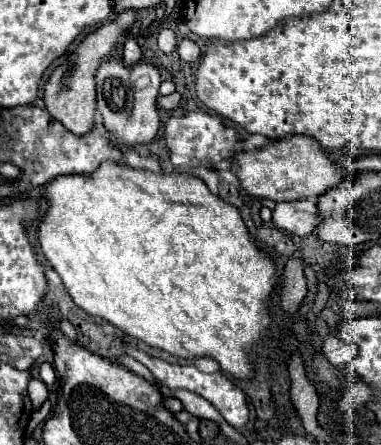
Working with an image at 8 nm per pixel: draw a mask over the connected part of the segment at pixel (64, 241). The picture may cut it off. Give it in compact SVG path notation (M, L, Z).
M102 162L92 174L78 174L78 176L58 176L52 182L48 182L42 190L42 198L46 200L46 210L42 212L40 224L38 224L38 242L40 248L46 256L46 260L50 262L50 266L60 274L62 284L66 286L68 294L72 296L74 304L80 306L82 310L86 310L92 316L100 316L104 320L108 320L110 324L118 326L120 330L128 332L130 336L166 350L174 356L182 356L182 358L198 358L198 356L212 356L222 370L226 370L228 374L236 376L236 378L250 378L252 372L252 364L248 358L248 348L254 346L254 342L260 342L266 332L272 326L270 314L268 314L268 298L274 290L274 262L260 252L252 240L250 234L246 230L246 224L240 218L240 212L236 206L224 202L220 196L212 194L208 190L208 186L188 174L188 172L150 172L150 170L140 170L140 168L132 168L128 164L122 166L122 162Z

